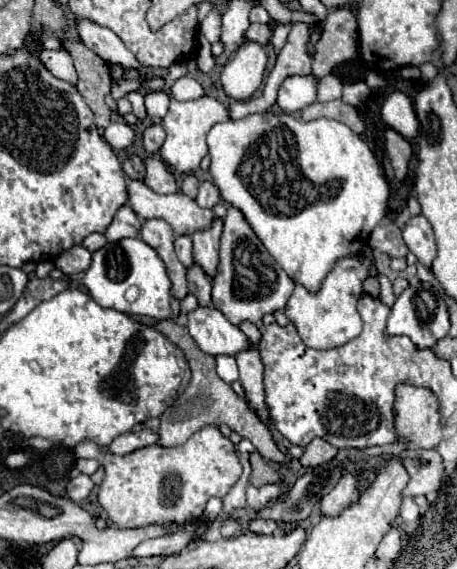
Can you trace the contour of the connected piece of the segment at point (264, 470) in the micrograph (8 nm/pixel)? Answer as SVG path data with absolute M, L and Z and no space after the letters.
M257 451L251 453L249 463L251 463L251 479L249 479L251 485L261 487L265 483L277 483L279 481L279 471L273 465L269 465L267 461L263 461L263 457Z

